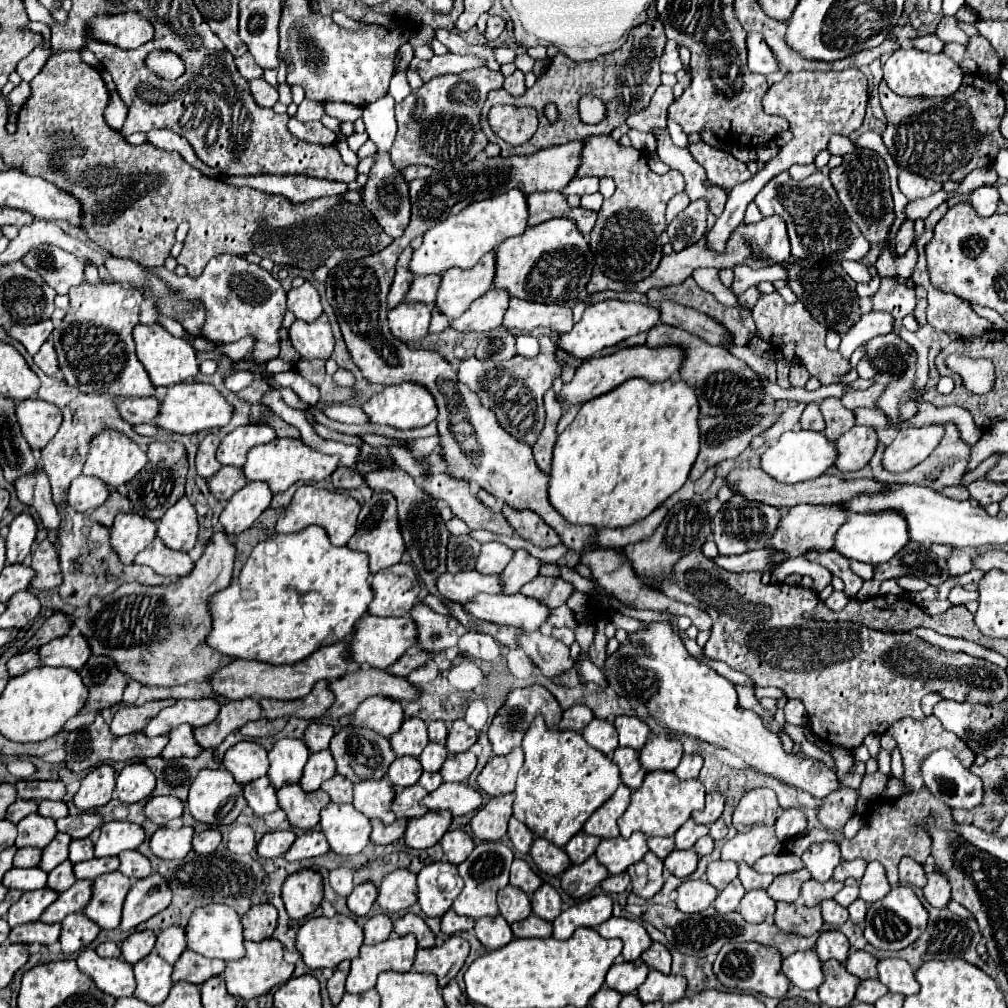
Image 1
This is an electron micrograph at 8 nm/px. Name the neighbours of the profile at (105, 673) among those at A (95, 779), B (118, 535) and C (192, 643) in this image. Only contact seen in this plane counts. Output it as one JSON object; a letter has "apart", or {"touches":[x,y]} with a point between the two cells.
{"A":"apart","B":"apart","C":{"touches":[113,663]}}

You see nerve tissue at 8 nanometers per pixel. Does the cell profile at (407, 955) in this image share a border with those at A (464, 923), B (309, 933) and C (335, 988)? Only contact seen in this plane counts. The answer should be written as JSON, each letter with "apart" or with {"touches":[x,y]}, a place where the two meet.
{"A":"apart","B":{"touches":[359,953]},"C":{"touches":[347,976]}}

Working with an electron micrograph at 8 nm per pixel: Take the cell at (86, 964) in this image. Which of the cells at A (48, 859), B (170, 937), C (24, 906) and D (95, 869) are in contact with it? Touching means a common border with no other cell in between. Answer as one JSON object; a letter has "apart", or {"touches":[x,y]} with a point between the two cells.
{"A":"apart","B":"apart","C":"apart","D":"apart"}

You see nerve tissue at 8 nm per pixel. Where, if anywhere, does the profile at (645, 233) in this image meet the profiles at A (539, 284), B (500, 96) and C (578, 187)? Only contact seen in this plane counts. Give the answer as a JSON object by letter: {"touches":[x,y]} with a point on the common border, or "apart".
{"A":{"touches":[592,253]},"B":{"touches":[597,134]},"C":{"touches":[588,176]}}

